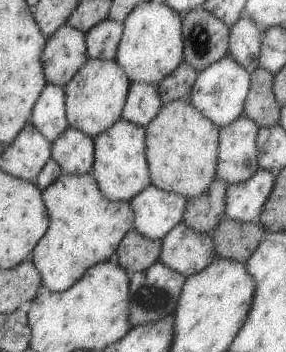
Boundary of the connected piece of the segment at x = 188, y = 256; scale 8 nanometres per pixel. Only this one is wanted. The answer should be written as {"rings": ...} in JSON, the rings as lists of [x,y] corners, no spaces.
{"rings":[[[182,220],[162,238],[160,261],[187,278],[214,261],[214,246],[213,233],[194,231]]]}

